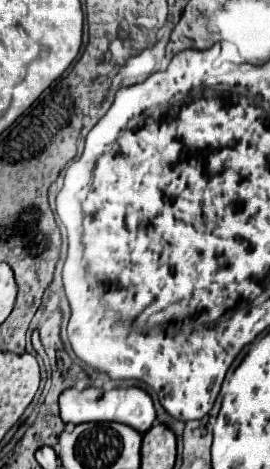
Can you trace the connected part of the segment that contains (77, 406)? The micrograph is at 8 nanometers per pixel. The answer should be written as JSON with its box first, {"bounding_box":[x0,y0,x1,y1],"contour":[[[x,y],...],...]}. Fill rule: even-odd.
{"bounding_box":[60,387,156,435],"contour":[[[128,387],[128,389],[110,389],[110,391],[100,391],[100,389],[66,389],[60,395],[60,417],[66,423],[88,423],[88,421],[118,421],[124,425],[134,427],[136,431],[140,431],[142,435],[154,425],[156,421],[156,413],[154,413],[154,405],[152,405],[152,397],[138,389],[138,387]]]}

